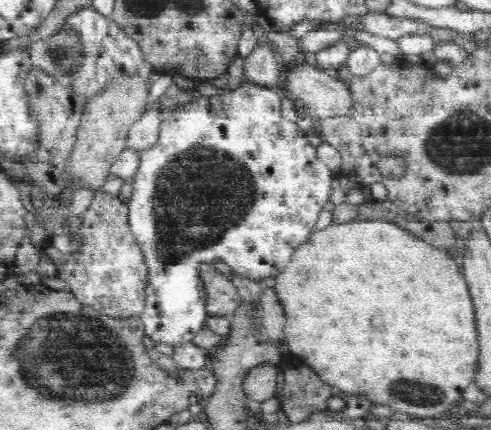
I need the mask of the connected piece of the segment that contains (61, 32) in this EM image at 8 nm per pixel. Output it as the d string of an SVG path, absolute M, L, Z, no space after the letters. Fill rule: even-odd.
M64 23L60 29L38 42L32 42L32 64L66 86L72 85L74 73L85 58L82 32Z

